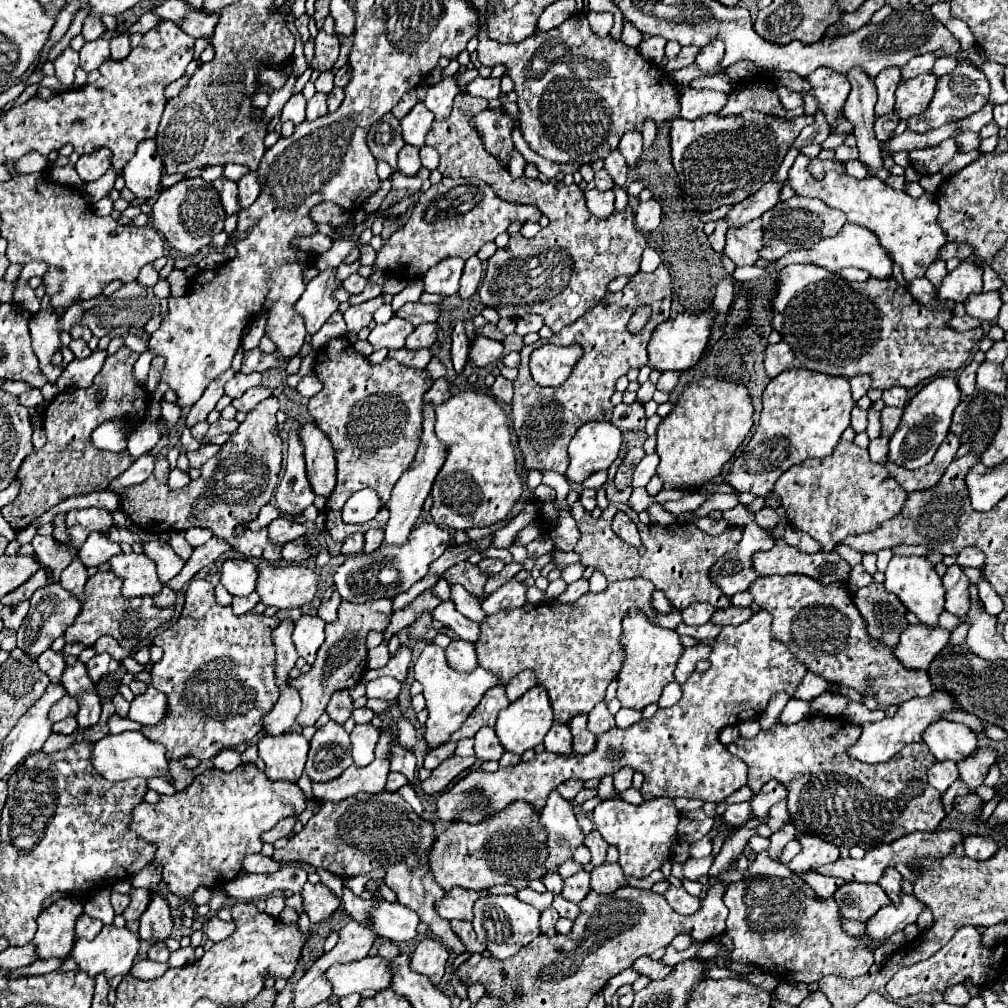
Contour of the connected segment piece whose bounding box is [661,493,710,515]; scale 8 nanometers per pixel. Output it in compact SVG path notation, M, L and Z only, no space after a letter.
M686 493L682 499L666 501L661 503L661 505L668 512L680 515L684 511L696 511L708 497L710 497L710 493Z

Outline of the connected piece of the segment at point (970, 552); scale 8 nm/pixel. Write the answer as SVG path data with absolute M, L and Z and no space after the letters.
M964 547L956 561L960 567L984 567L984 553L974 547Z

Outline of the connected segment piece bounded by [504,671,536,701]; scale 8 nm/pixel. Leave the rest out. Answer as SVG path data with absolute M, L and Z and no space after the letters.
M522 671L518 673L504 689L506 689L506 697L510 701L516 701L520 695L524 695L530 687L536 685L536 679L534 679L534 673L532 671Z

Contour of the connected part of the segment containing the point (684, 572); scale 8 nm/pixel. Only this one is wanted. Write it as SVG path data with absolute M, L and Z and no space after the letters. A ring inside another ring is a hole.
M578 501L570 509L570 515L574 517L578 529L580 529L580 541L576 543L574 551L580 553L580 563L584 567L594 567L606 575L608 581L620 581L620 579L648 579L654 583L656 589L664 591L666 599L676 607L676 609L686 609L694 601L706 601L714 605L716 609L730 607L730 599L724 597L724 593L710 583L708 579L708 569L720 559L724 553L734 549L740 541L742 531L738 527L728 527L722 535L712 537L702 533L693 523L680 524L674 522L668 526L657 524L640 523L638 513L628 505L628 503L610 503L600 519L594 519ZM616 511L624 511L630 515L630 519L638 525L642 543L646 551L640 555L634 547L630 547L626 541L622 541L614 531L612 531L612 517Z

